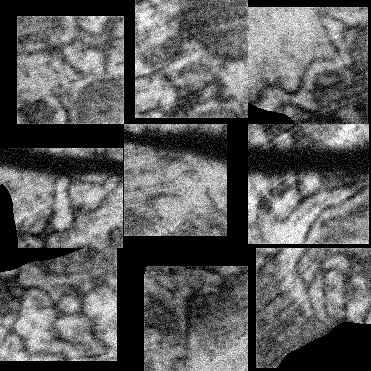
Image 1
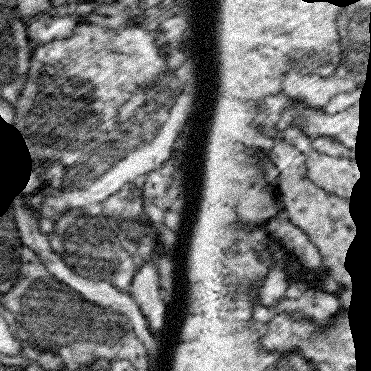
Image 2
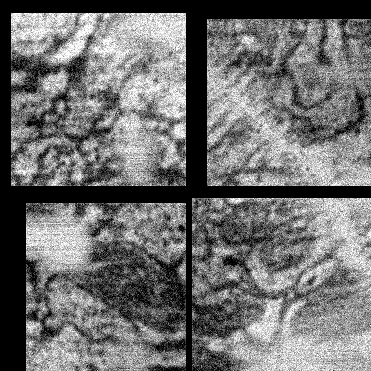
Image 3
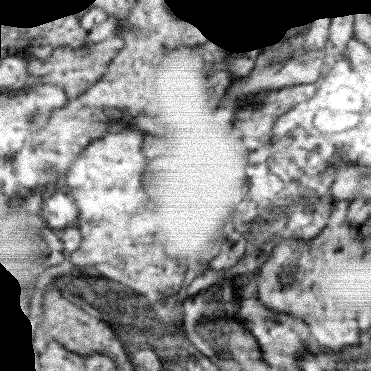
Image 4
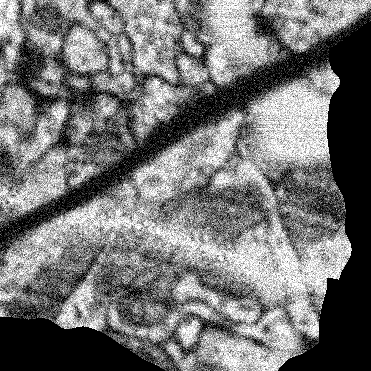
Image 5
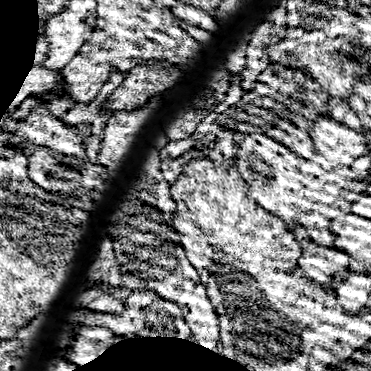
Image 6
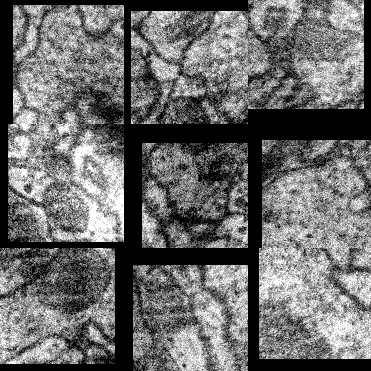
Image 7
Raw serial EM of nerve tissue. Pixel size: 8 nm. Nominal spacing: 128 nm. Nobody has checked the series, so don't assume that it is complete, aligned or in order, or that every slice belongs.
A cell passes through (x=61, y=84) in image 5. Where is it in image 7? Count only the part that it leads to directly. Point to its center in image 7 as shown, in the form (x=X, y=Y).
(x=334, y=62)

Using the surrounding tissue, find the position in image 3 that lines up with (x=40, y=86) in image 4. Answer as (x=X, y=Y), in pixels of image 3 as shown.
(x=46, y=78)

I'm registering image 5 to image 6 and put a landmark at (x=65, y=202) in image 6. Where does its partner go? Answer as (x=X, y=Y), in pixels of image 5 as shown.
(x=277, y=172)

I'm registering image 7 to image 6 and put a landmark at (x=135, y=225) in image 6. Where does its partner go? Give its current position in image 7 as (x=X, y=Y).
(x=157, y=297)

